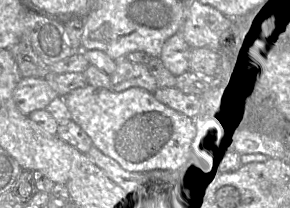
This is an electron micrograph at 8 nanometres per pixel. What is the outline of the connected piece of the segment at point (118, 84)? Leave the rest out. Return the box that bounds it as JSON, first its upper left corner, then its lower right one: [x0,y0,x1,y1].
[110,58,158,94]

